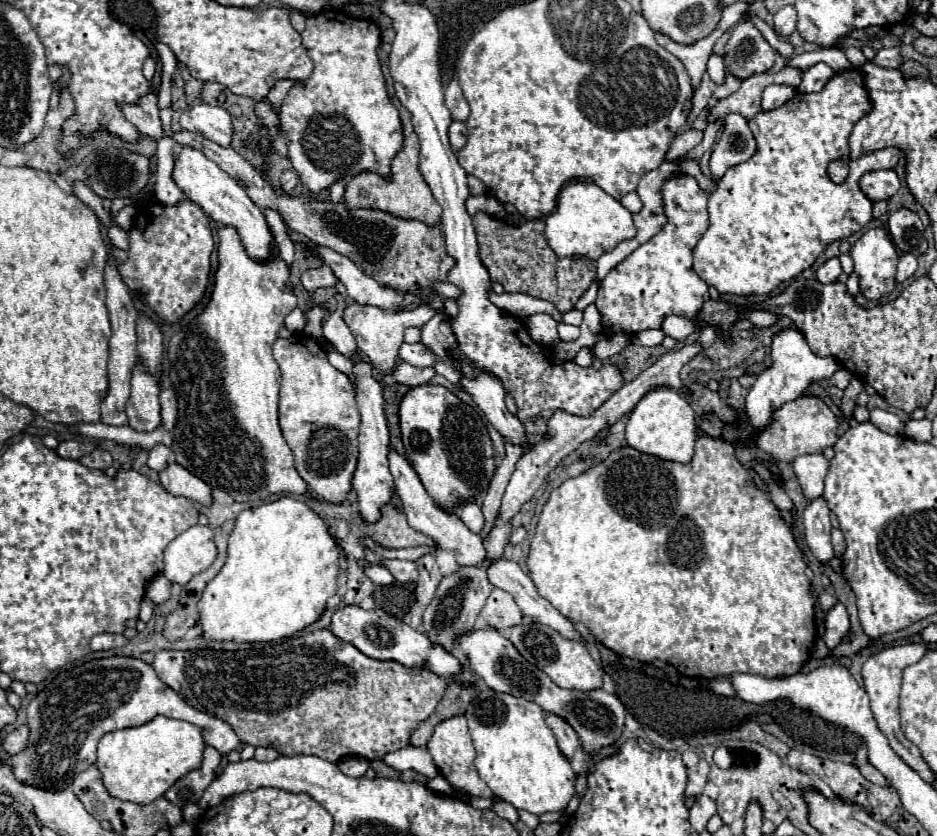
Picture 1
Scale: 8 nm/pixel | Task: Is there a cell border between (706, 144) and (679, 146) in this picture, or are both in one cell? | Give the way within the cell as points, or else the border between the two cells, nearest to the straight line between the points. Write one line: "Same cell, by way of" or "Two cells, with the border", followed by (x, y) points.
Two cells, with the border (683, 159), (684, 156), (688, 154), (689, 151), (693, 150), (693, 147), (697, 147), (697, 145), (699, 145), (699, 143), (703, 141), (704, 132)

